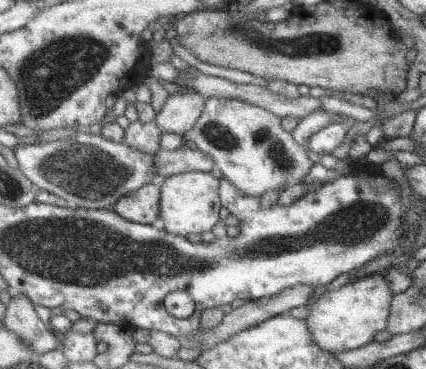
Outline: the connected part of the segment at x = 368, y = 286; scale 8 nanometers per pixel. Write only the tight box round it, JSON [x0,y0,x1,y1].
[304,270,394,353]

